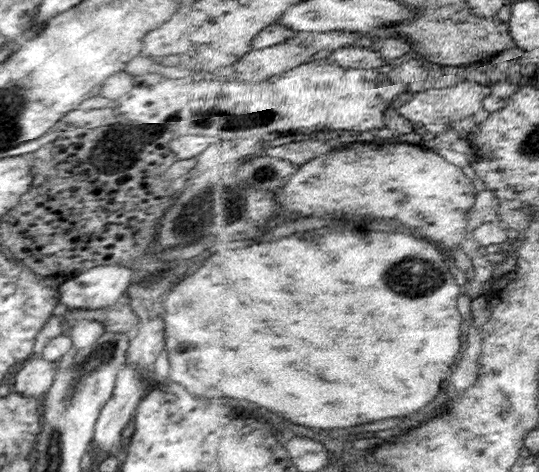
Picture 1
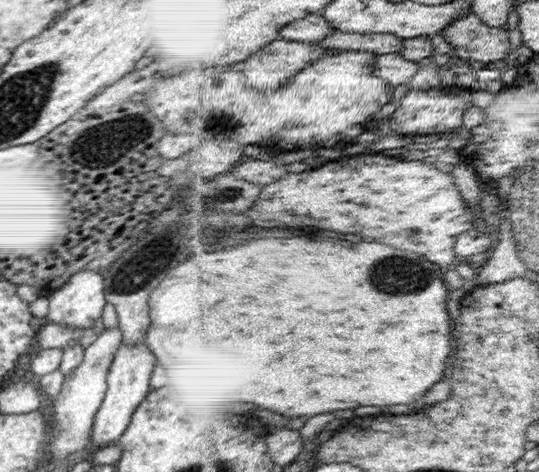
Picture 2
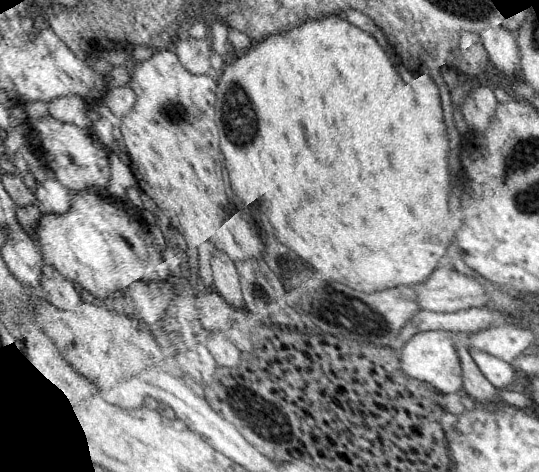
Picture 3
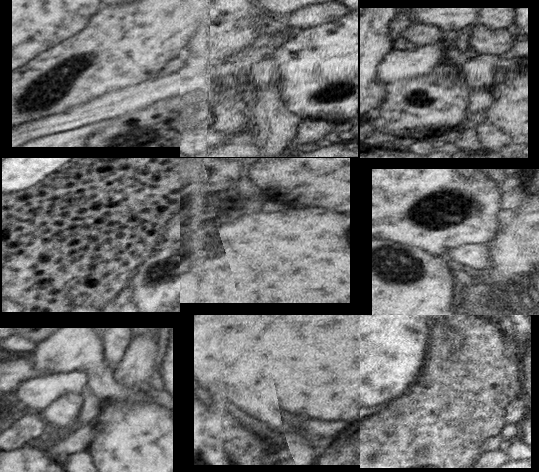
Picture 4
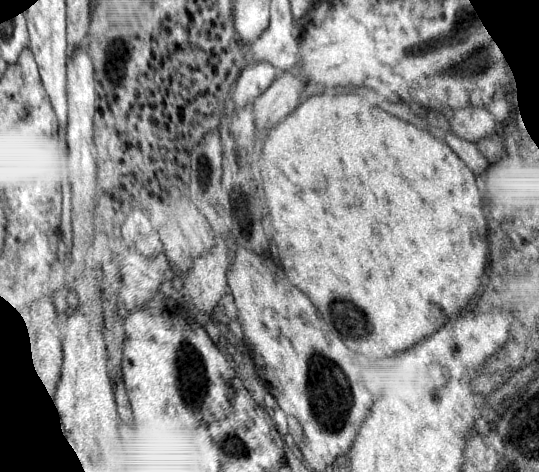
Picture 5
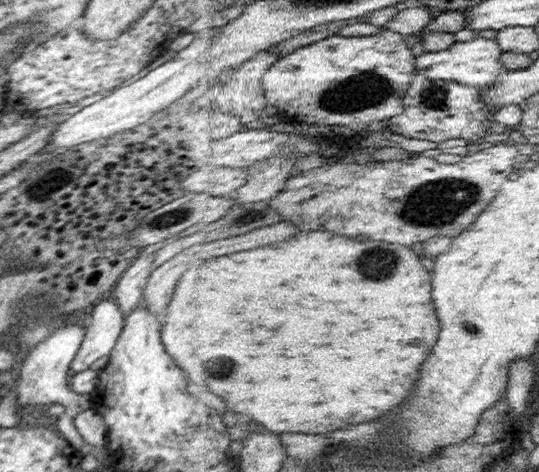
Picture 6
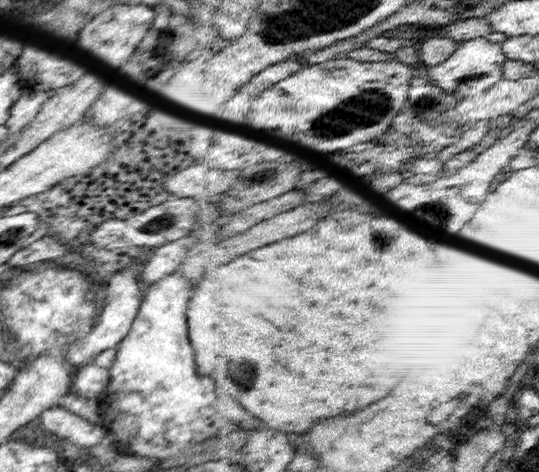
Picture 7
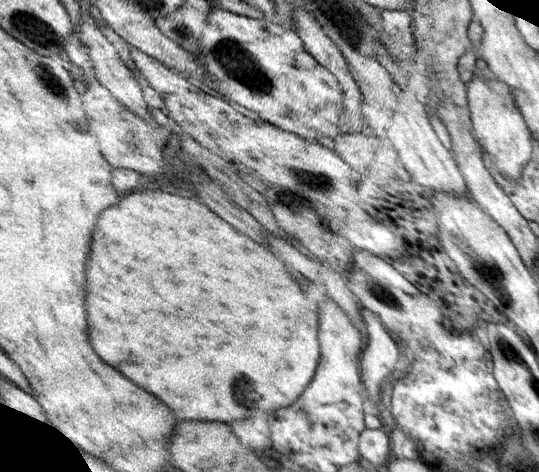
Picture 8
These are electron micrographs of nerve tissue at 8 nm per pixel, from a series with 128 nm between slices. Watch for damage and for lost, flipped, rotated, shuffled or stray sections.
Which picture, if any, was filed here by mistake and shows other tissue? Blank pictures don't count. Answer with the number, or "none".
none

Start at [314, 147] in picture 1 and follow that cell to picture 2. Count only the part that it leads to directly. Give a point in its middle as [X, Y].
[263, 172]

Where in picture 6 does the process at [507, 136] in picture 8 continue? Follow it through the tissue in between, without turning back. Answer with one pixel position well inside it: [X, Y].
[118, 5]

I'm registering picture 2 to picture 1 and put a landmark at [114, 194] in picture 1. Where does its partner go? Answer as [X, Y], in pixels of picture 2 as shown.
[98, 193]

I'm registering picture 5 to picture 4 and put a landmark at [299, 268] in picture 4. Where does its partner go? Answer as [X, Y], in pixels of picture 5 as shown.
[339, 243]

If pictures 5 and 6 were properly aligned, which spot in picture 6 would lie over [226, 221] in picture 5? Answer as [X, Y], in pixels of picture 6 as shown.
[234, 205]

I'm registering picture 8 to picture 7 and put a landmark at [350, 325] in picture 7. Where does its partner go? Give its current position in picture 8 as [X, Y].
[161, 290]

